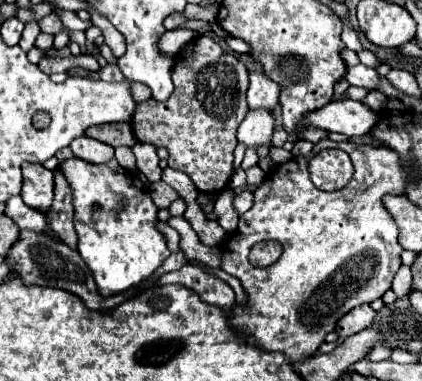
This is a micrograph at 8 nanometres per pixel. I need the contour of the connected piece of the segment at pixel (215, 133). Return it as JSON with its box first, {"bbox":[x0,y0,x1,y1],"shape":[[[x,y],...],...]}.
{"bbox":[131,36,249,194],"shape":[[[197,36],[191,40],[179,54],[173,66],[173,84],[175,92],[167,102],[157,102],[153,98],[137,104],[137,112],[133,114],[131,126],[135,138],[139,142],[147,142],[153,146],[165,146],[169,150],[169,166],[185,172],[193,184],[205,194],[217,194],[223,190],[233,174],[233,150],[237,146],[237,126],[243,116],[249,112],[245,102],[245,92],[249,86],[247,68],[229,52],[225,52],[211,36]]]}

